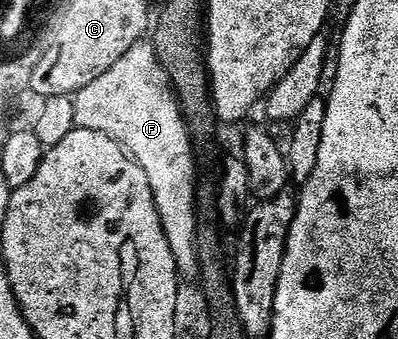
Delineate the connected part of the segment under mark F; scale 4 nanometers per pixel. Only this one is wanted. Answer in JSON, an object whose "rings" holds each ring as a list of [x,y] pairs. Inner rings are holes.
{"rings":[[[140,42],[136,44],[134,48],[129,50],[129,54],[125,54],[112,66],[110,72],[101,74],[101,78],[97,78],[95,84],[85,86],[85,90],[75,93],[73,97],[75,101],[75,126],[85,130],[96,128],[99,132],[114,136],[117,143],[123,145],[130,156],[139,163],[141,170],[145,170],[145,178],[149,178],[149,186],[153,190],[157,214],[161,218],[161,226],[165,230],[165,238],[169,242],[169,250],[173,250],[173,258],[175,259],[175,264],[179,267],[179,275],[183,278],[187,278],[187,276],[195,278],[199,275],[199,258],[195,249],[195,236],[199,233],[201,223],[200,217],[195,217],[195,204],[197,205],[195,155],[197,155],[197,152],[192,145],[191,135],[187,132],[187,123],[183,121],[183,114],[178,99],[164,87],[165,89],[159,88],[156,90],[155,101],[152,104],[146,104],[145,101],[139,100],[136,104],[128,106],[127,113],[123,113],[123,108],[119,104],[115,104],[110,108],[110,104],[115,100],[115,88],[111,84],[119,84],[122,80],[147,80],[154,72],[158,73],[159,71],[159,62],[155,59],[155,53],[150,43]],[[94,100],[100,104],[100,108],[96,112],[94,106],[91,105]]]}

